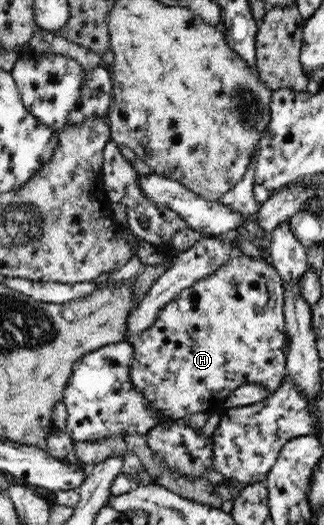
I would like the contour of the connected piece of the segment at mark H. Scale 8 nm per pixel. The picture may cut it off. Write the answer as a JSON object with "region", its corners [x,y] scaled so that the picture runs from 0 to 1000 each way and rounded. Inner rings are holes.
{"region":[[[762,486],[716,488],[701,499],[688,499],[676,512],[651,522],[608,533],[586,549],[562,554],[559,560],[528,570],[491,594],[481,611],[448,627],[423,646],[410,648],[414,663],[410,693],[404,693],[404,731],[448,752],[448,760],[460,764],[472,783],[491,783],[503,790],[503,800],[540,800],[549,796],[577,796],[583,790],[608,787],[642,787],[657,781],[664,762],[698,762],[710,747],[725,739],[750,735],[750,731],[815,731],[830,745],[843,747],[867,735],[867,728],[880,724],[880,712],[889,712],[883,703],[883,678],[873,670],[880,661],[880,604],[873,598],[873,570],[880,568],[880,539],[852,518],[849,509],[833,499],[824,499],[824,490],[809,486],[802,491],[781,493]]]}

